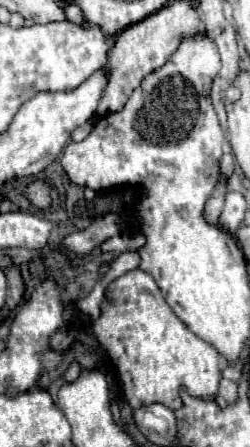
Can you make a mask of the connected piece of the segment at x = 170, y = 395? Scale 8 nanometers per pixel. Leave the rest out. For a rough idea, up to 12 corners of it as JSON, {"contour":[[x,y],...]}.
{"contour":[[151,274],[107,286],[93,334],[129,406],[215,400],[219,352]]}

